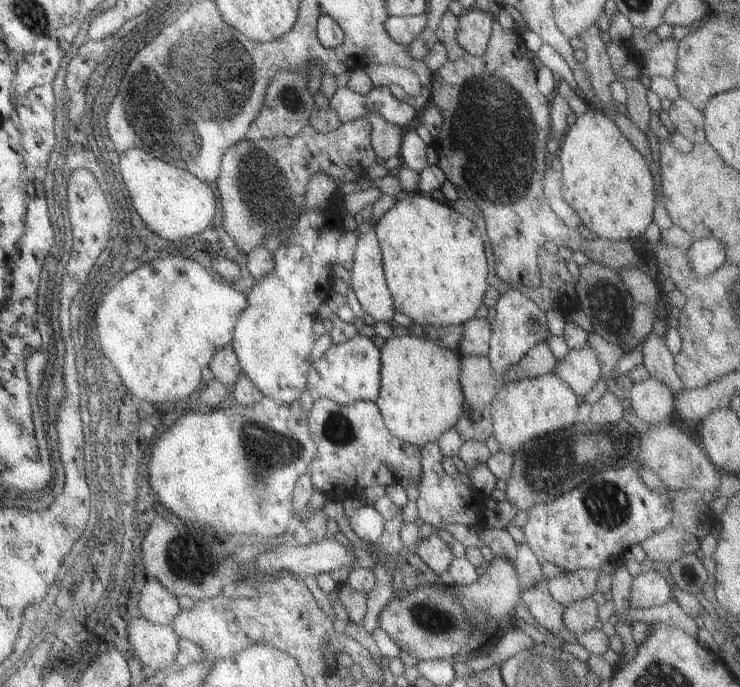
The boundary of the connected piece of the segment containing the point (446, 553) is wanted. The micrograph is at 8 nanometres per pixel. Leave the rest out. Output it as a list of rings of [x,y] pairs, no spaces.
[[[437,534],[419,539],[414,546],[414,552],[438,577],[443,572],[447,572],[447,566],[453,560],[449,545]]]

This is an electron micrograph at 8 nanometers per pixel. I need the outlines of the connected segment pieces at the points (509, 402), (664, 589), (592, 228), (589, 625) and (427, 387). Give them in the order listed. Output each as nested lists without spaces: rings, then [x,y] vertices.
[[[551,373],[498,385],[488,404],[493,438],[497,440],[501,451],[511,454],[531,438],[567,428],[575,423],[575,411],[579,403],[571,388]]]
[[[645,567],[641,574],[632,578],[630,606],[639,609],[661,606],[671,598],[671,591],[672,586],[665,582],[658,571]]]
[[[589,106],[586,112],[576,116],[575,122],[565,129],[555,155],[561,163],[563,200],[579,216],[581,224],[592,234],[610,241],[627,241],[641,237],[653,220],[655,206],[653,178],[649,173],[648,163],[640,152],[621,134],[613,120],[602,111]]]
[[[584,598],[577,602],[569,602],[561,610],[561,624],[573,634],[587,632],[598,626],[597,609],[595,602],[590,598]]]
[[[391,335],[379,352],[379,388],[374,403],[389,434],[411,446],[422,447],[453,428],[465,409],[458,381],[459,354],[413,335]]]

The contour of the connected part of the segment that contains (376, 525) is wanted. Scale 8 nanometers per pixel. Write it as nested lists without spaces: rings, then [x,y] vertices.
[[[361,504],[357,510],[351,512],[347,524],[357,538],[374,544],[383,532],[384,520],[372,506]]]

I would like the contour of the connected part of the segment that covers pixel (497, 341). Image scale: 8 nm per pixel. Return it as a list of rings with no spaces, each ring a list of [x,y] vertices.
[[[515,287],[500,294],[493,310],[493,324],[490,325],[489,348],[487,360],[495,376],[503,377],[503,372],[513,366],[535,344],[543,342],[549,337],[546,316],[536,303]]]

